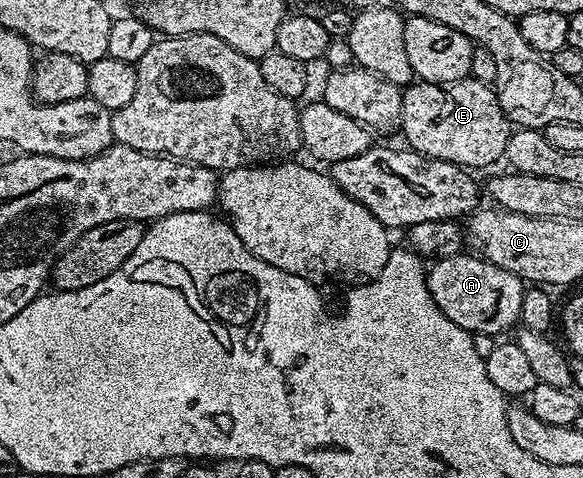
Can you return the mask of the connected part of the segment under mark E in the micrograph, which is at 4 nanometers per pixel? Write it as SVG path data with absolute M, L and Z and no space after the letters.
M471 76L442 88L425 83L405 86L402 89L401 125L405 144L413 152L461 165L467 171L501 162L512 132L510 120L504 115L493 88Z

